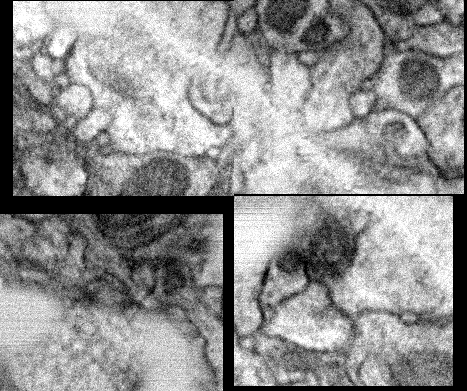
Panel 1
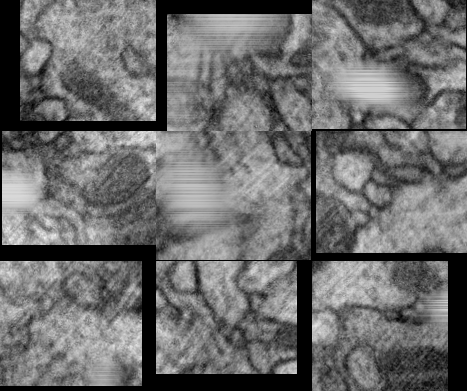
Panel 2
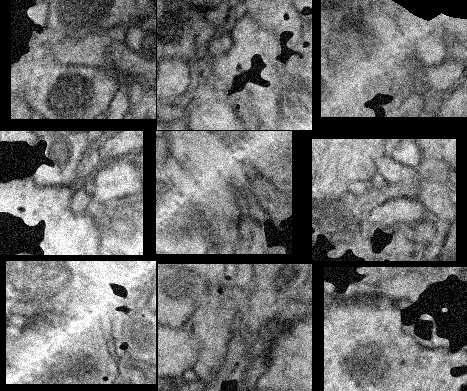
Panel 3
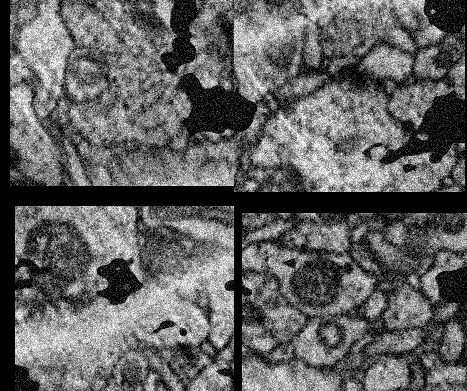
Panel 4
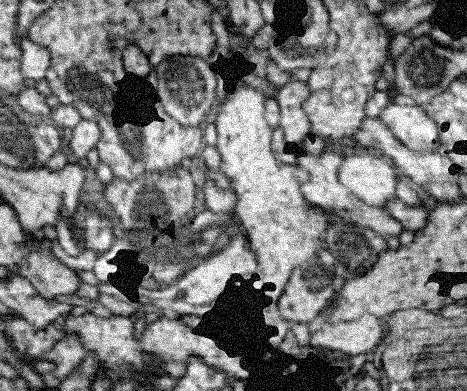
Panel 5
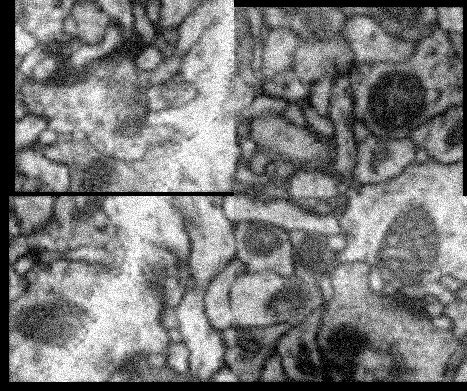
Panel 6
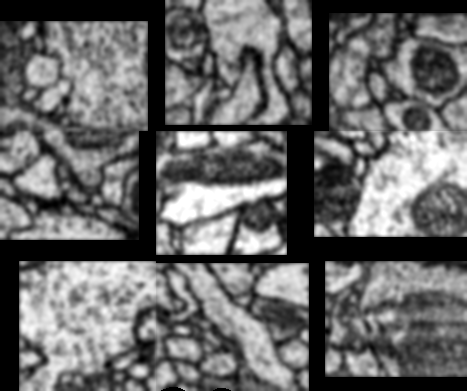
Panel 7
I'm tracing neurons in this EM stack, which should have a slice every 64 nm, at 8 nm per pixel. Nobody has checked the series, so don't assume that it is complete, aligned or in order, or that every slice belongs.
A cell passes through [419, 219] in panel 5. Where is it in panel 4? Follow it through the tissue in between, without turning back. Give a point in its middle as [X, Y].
[351, 387]

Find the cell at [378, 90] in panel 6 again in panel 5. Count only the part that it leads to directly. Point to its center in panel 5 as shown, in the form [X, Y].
[427, 68]

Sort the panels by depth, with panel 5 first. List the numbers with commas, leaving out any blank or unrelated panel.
5, 2, 1, 7, 4, 3, 6

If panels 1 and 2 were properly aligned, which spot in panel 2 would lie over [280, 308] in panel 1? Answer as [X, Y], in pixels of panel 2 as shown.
[268, 290]

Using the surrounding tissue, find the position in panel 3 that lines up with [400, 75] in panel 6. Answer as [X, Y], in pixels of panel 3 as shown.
[74, 76]

